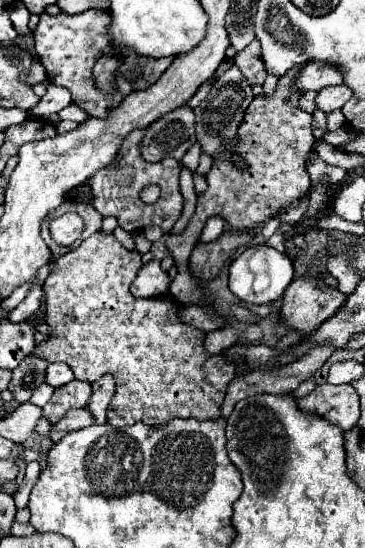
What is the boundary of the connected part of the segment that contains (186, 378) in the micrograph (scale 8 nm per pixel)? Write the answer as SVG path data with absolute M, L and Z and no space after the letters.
M97 230L93 236L83 240L79 248L69 250L67 254L61 256L53 256L49 264L51 264L51 274L43 284L43 292L45 292L45 306L49 310L47 324L51 326L49 328L51 340L37 344L33 354L49 362L65 362L67 366L71 366L77 380L93 382L93 396L87 408L93 410L97 424L105 422L105 412L107 412L107 422L113 426L131 426L135 422L145 422L153 426L153 424L165 424L173 418L197 418L197 420L219 418L219 410L225 398L225 388L235 376L235 366L231 362L225 362L221 354L215 356L207 354L207 350L203 348L205 332L179 322L177 318L179 304L175 304L171 296L167 296L167 300L163 296L147 300L147 298L135 298L129 292L133 278L143 266L141 254L137 250L127 250L115 240L113 234Z

